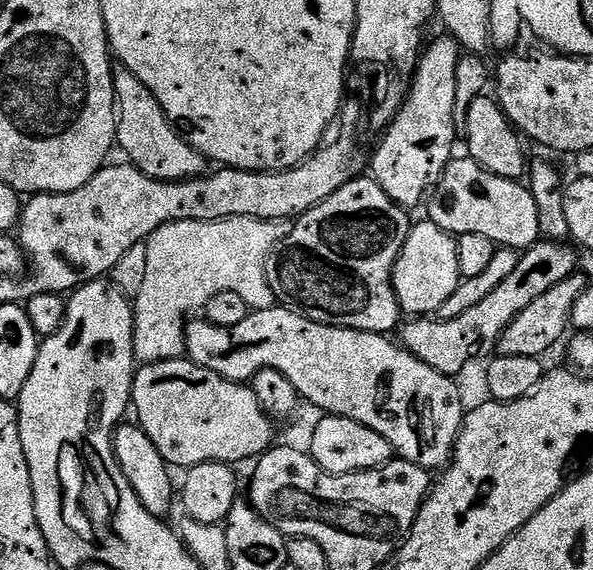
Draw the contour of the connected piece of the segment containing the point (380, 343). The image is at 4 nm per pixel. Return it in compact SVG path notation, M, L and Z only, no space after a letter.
M277 305L265 311L252 311L246 321L233 327L219 327L203 317L193 318L186 327L184 349L193 363L235 383L247 384L262 369L278 369L278 373L294 385L305 404L313 403L318 410L324 411L320 413L358 421L374 429L374 433L382 433L399 458L425 467L430 473L439 472L452 461L452 449L466 414L458 385L453 376L438 373L426 365L426 361L405 351L399 342L391 343L390 340L388 335L331 327L306 318L295 309Z

